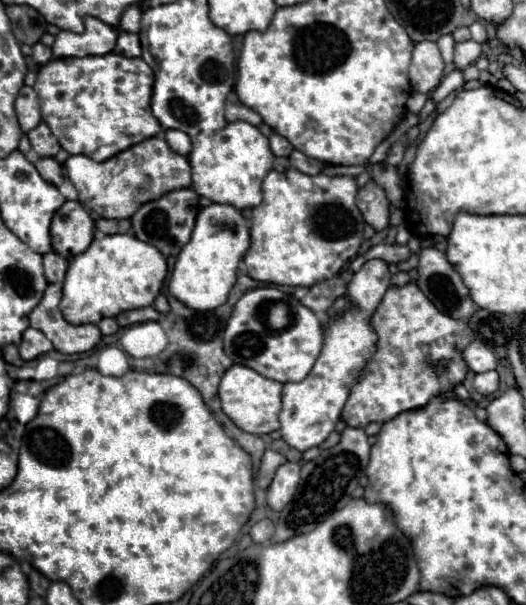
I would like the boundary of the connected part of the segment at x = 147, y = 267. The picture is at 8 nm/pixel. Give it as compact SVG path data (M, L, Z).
M114 234L96 238L92 246L70 260L60 312L70 324L98 324L102 318L114 318L120 312L152 306L166 278L166 258L132 234Z

